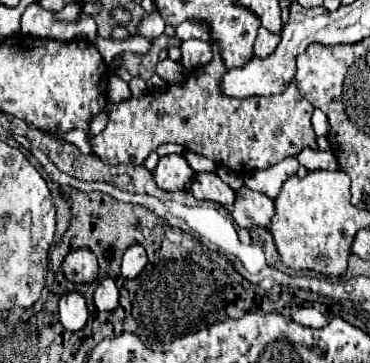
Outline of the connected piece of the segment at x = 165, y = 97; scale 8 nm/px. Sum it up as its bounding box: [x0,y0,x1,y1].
[90,43,318,173]

